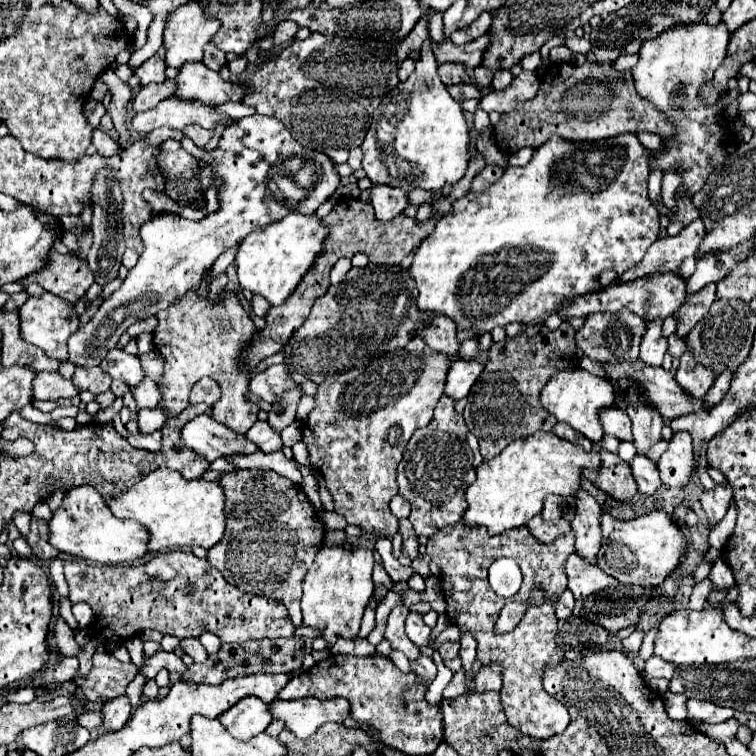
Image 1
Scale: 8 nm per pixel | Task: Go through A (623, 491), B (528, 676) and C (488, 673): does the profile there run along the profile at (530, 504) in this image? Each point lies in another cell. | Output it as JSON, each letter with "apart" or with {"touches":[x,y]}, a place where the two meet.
{"A":{"touches":[599,459]},"B":{"touches":[487,530]},"C":"apart"}

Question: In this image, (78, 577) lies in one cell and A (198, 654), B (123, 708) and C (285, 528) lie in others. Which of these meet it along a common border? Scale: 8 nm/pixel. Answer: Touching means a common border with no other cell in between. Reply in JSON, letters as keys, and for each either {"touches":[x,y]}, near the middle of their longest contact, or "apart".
{"A":{"touches":[189,637]},"B":{"touches":[114,697]},"C":{"touches":[251,593]}}

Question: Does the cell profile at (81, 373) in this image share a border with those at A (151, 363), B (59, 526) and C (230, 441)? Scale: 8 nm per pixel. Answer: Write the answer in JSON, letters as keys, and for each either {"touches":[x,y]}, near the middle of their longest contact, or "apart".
{"A":"apart","B":"apart","C":"apart"}

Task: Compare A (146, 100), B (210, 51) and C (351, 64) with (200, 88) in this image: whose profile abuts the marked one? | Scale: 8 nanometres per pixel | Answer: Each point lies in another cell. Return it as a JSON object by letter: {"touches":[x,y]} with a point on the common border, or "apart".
{"A":{"touches":[175,87]},"B":{"touches":[208,67]},"C":{"touches":[243,92]}}

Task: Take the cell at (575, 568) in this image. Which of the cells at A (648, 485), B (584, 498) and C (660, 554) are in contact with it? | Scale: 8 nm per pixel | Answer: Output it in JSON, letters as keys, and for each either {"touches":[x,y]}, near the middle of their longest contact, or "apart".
{"A":"apart","B":{"touches":[584,558]},"C":{"touches":[609,574]}}

